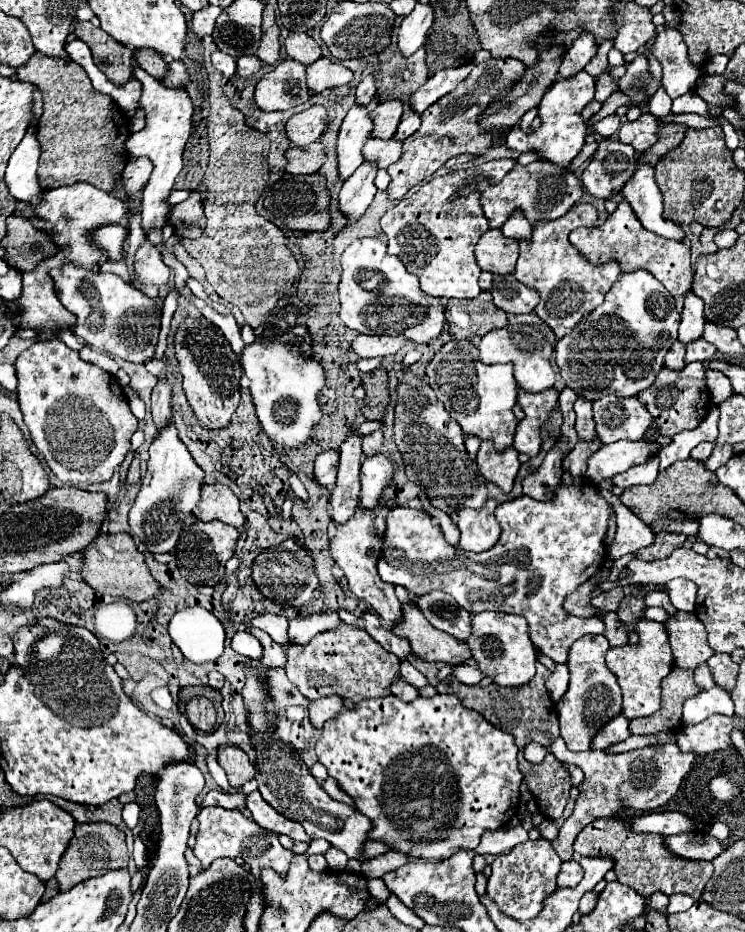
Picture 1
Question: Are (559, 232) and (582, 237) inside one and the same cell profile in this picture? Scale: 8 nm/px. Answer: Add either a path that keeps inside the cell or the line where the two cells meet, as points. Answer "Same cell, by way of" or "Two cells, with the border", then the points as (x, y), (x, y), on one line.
Two cells, with the border (599, 224), (597, 227), (578, 227), (571, 232), (570, 241), (595, 264), (602, 264), (612, 259), (617, 260), (622, 272)

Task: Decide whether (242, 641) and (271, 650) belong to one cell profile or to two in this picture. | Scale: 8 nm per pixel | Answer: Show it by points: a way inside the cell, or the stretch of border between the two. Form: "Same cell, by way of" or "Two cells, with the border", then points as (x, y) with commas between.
Two cells, with the border (248, 628), (248, 631), (259, 640), (263, 647), (263, 659), (259, 664)

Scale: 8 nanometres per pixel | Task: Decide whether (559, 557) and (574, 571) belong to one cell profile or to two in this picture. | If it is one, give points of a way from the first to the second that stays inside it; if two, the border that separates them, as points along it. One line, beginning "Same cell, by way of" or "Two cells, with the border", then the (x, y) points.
Same cell, by way of (578, 547)

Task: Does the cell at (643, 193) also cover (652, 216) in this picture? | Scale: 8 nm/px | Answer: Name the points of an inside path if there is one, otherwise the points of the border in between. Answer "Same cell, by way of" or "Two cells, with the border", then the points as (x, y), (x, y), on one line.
Same cell, by way of (652, 203)

